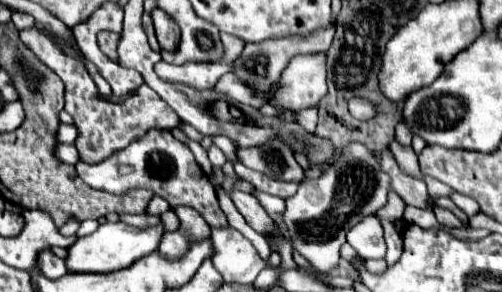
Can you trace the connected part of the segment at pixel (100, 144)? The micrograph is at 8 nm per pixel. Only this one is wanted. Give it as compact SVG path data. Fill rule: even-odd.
M37 27L19 31L19 39L25 43L27 49L35 53L35 57L39 57L43 65L53 69L61 77L61 81L65 81L65 111L75 119L75 125L79 127L75 147L79 149L81 161L99 163L107 159L109 153L125 149L131 141L139 139L149 129L173 129L179 123L177 113L173 113L173 109L169 109L169 105L147 85L141 85L135 95L127 97L121 103L107 103L99 99L97 85L85 71L83 63L63 55Z

